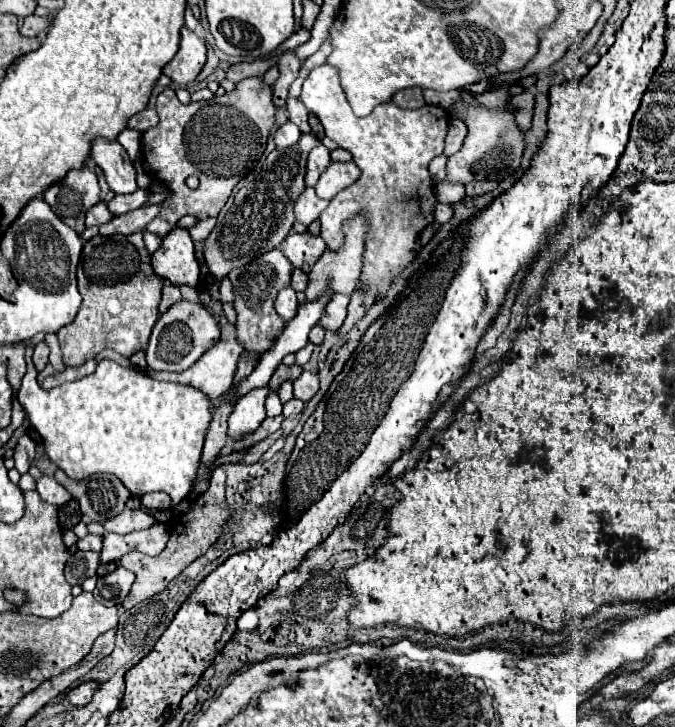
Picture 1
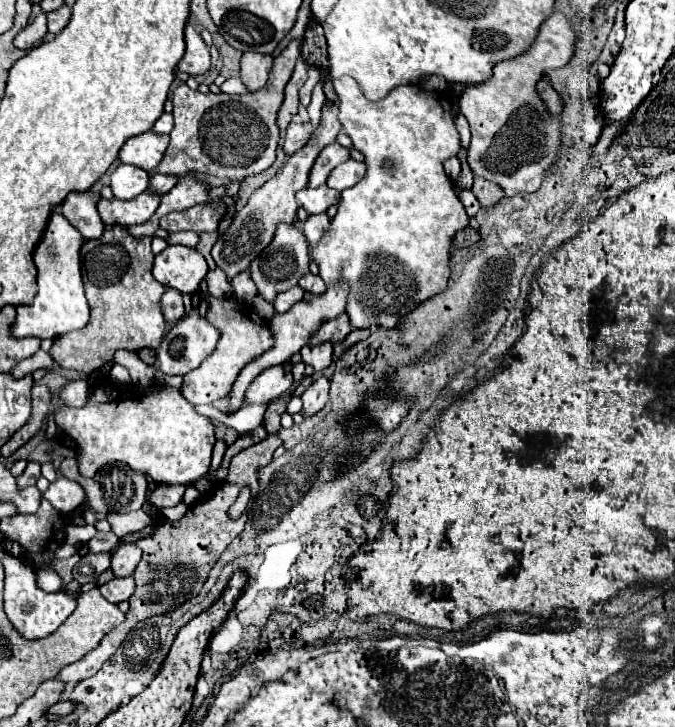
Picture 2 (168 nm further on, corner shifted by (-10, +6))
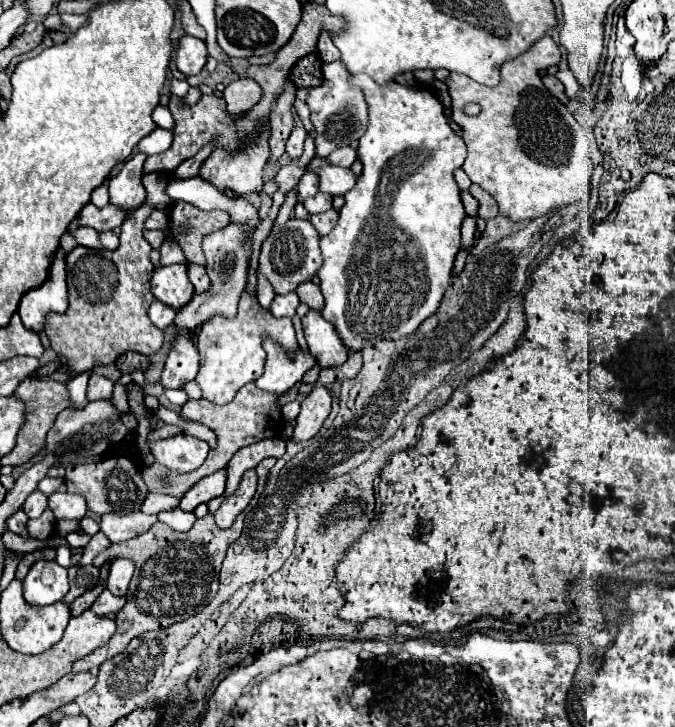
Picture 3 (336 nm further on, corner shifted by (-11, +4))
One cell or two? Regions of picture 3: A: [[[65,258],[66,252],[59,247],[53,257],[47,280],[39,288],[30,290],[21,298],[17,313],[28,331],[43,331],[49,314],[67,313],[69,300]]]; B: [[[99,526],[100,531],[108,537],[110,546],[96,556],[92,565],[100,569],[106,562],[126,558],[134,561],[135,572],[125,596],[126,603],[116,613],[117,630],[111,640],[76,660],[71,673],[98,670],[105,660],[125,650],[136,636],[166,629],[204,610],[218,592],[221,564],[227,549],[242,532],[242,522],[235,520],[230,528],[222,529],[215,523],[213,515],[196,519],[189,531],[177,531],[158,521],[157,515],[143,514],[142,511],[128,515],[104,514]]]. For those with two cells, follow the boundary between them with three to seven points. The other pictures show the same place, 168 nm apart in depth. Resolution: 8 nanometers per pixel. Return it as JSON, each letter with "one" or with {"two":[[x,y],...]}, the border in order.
{"A":"one","B":{"two":[[157,521],[134,537],[110,543]]}}

